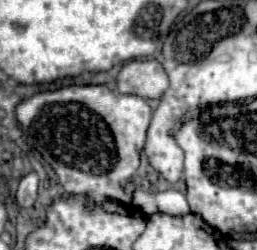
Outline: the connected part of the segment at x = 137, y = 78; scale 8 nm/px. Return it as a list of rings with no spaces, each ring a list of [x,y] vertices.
[[[130,60],[118,74],[118,92],[142,98],[160,98],[168,88],[168,76],[158,60]]]

